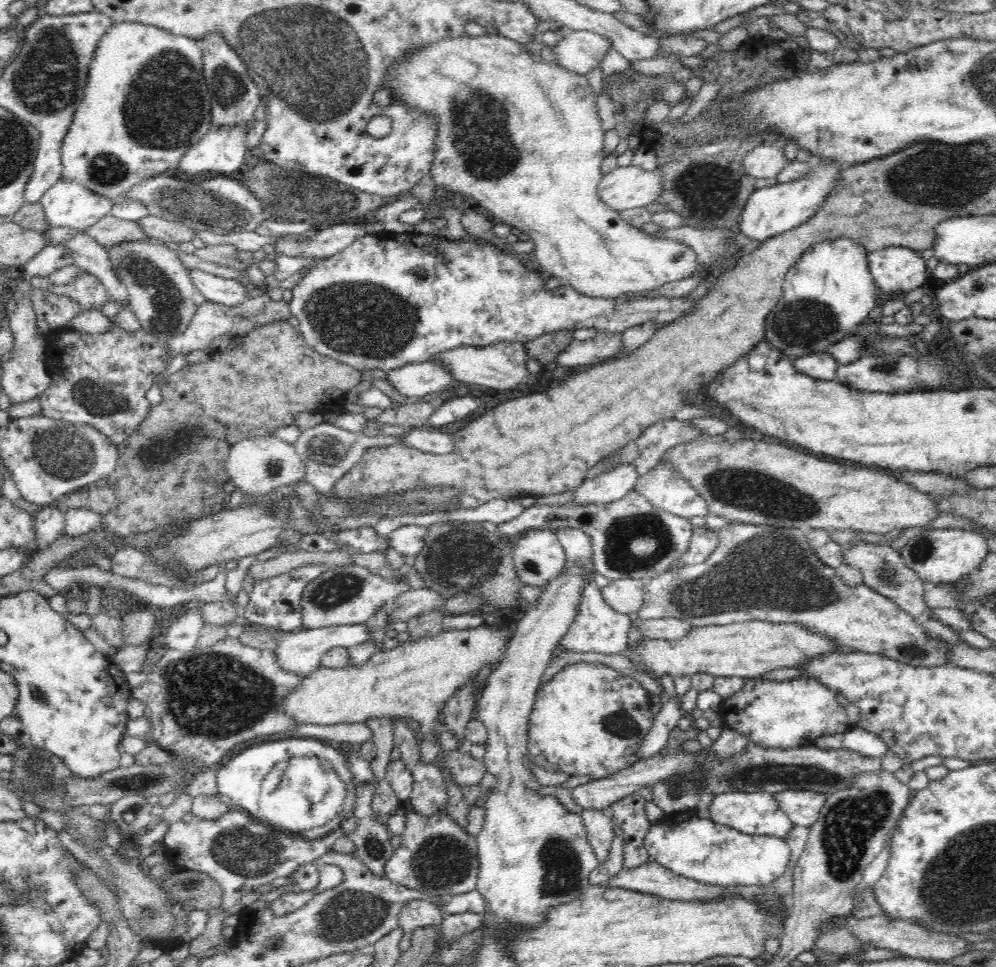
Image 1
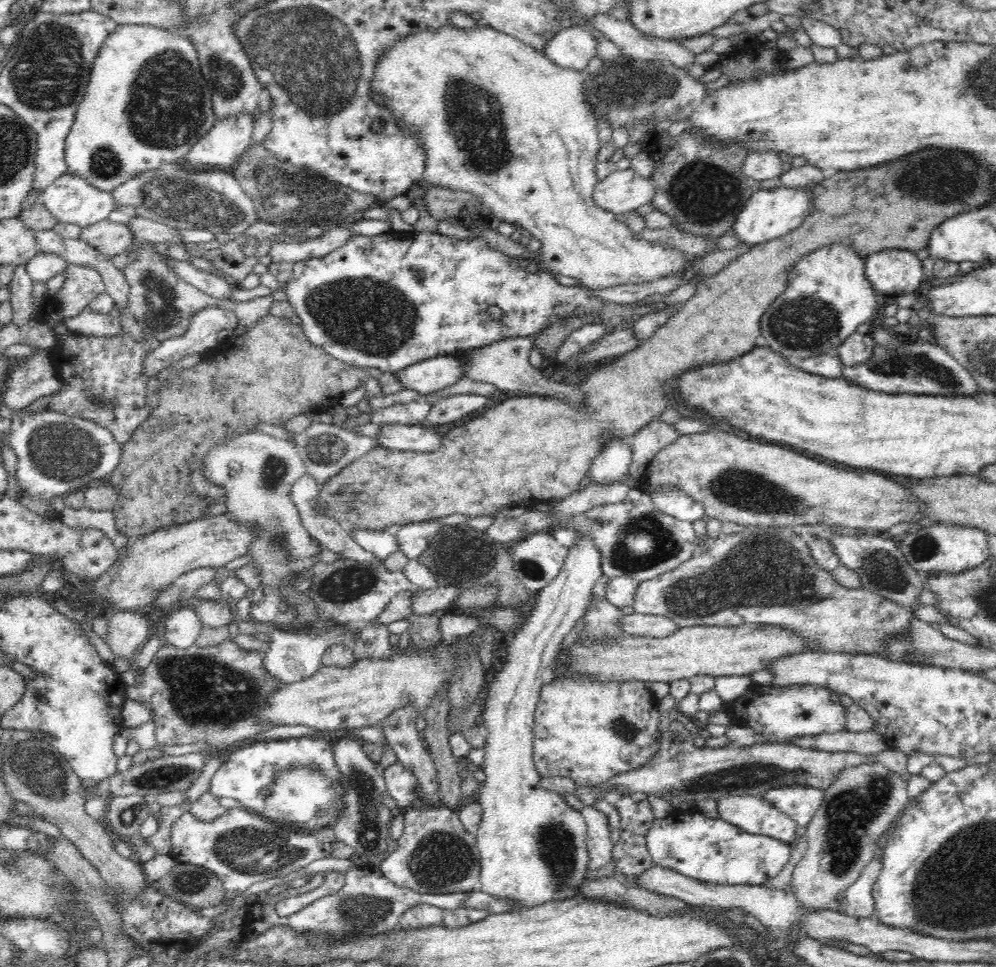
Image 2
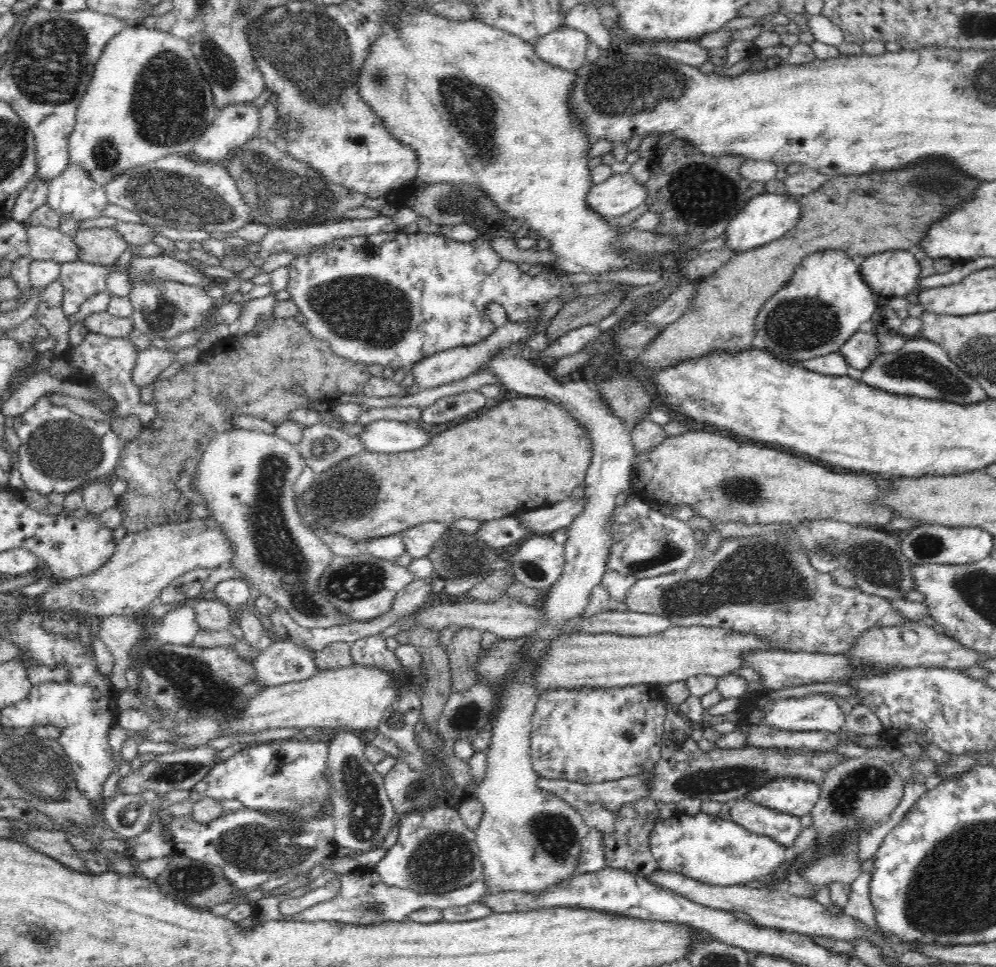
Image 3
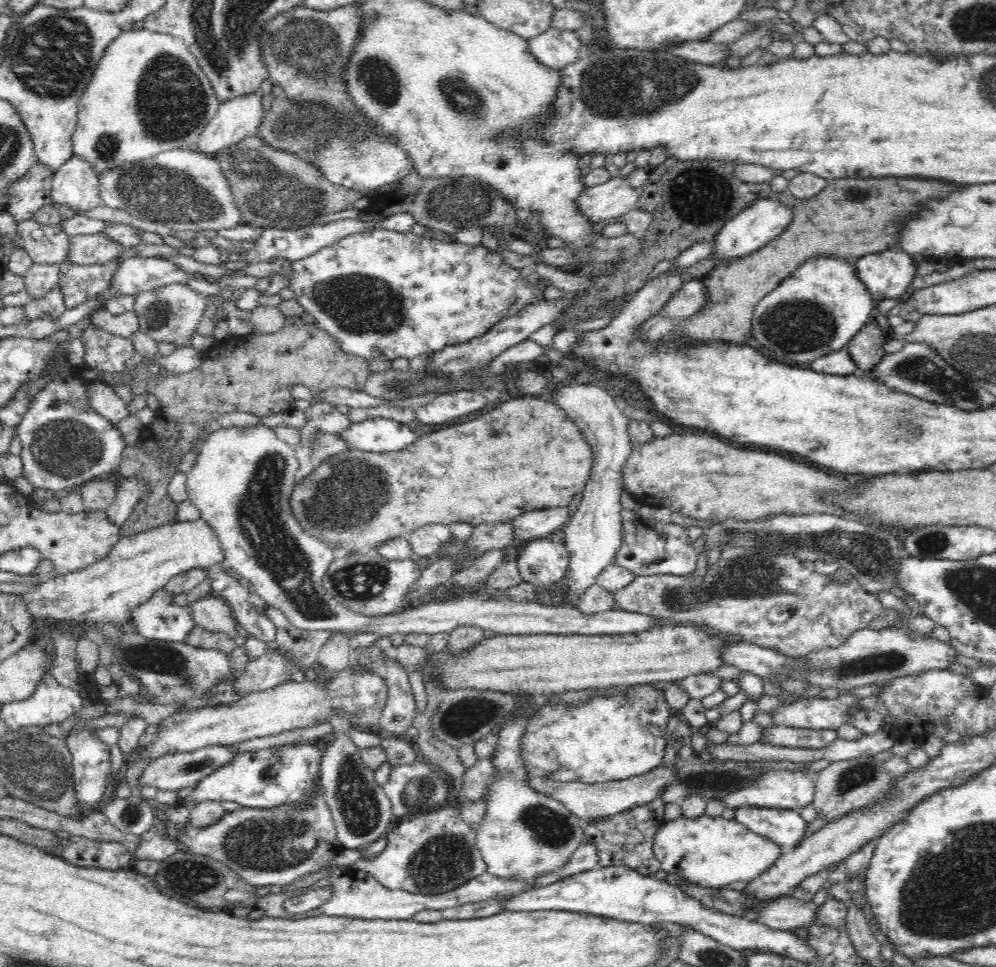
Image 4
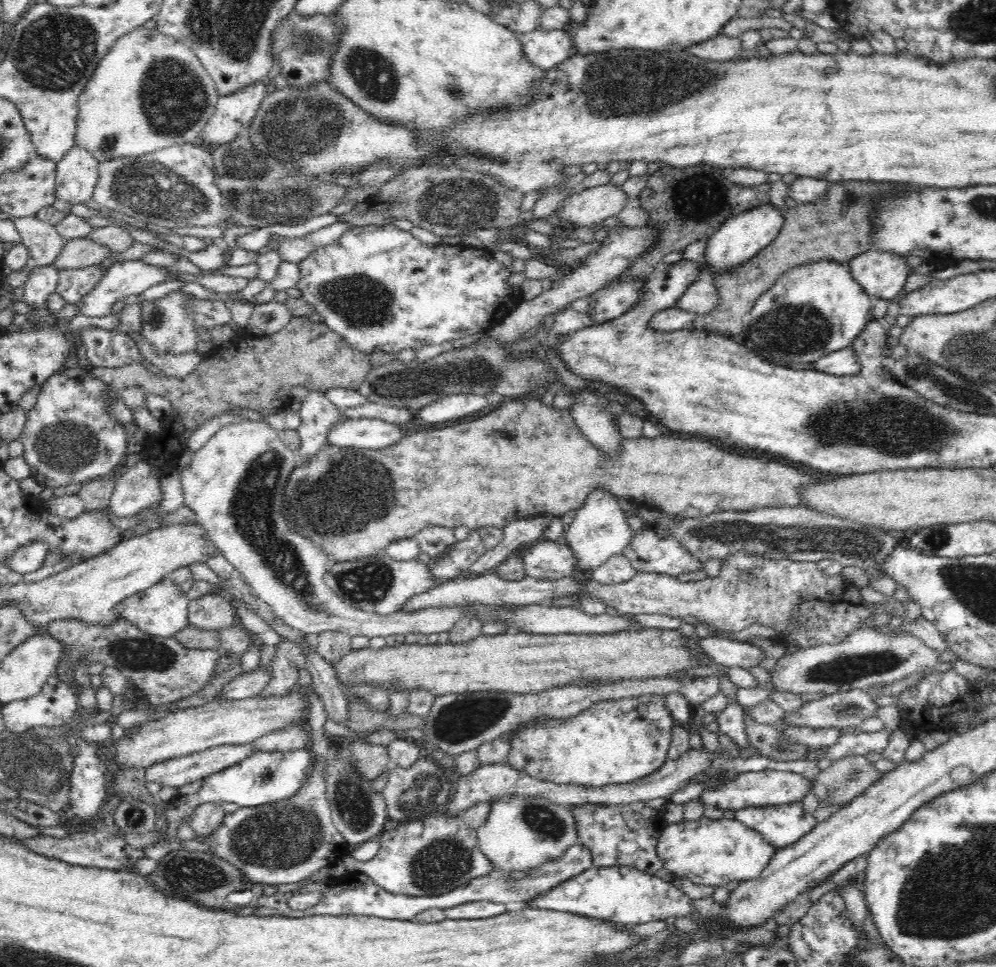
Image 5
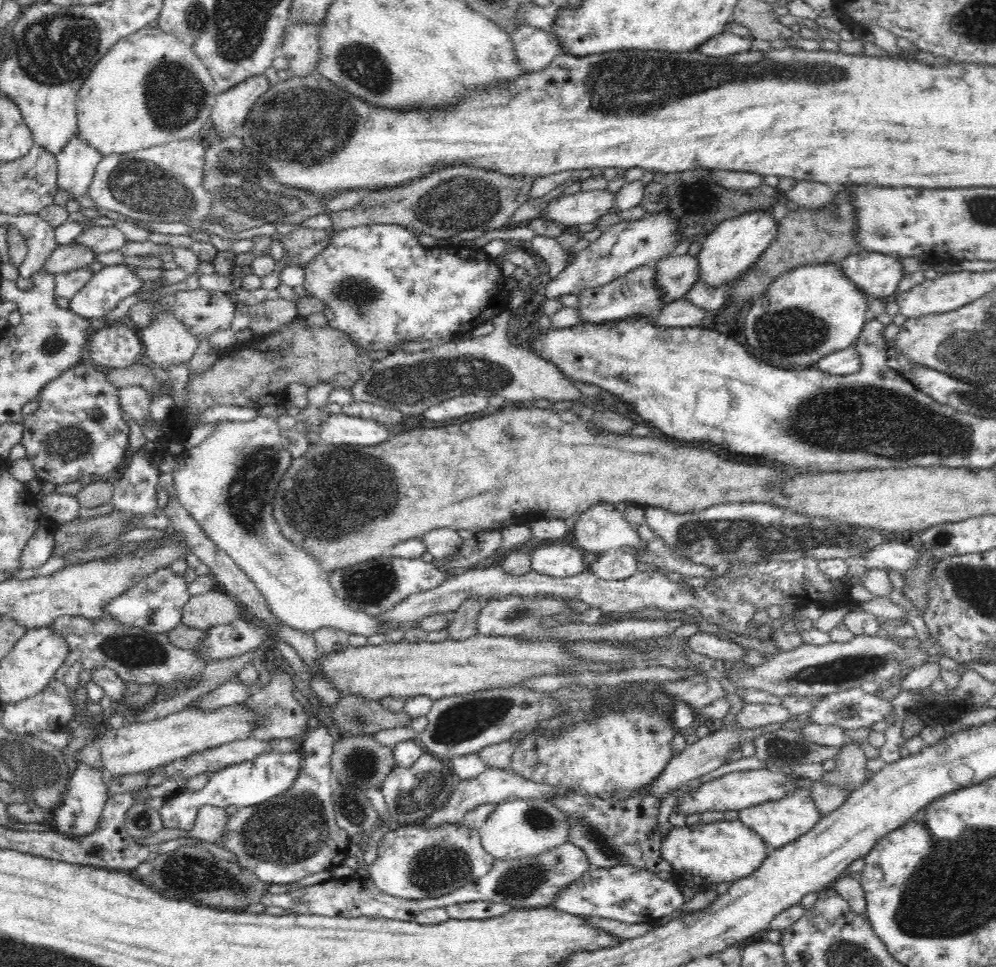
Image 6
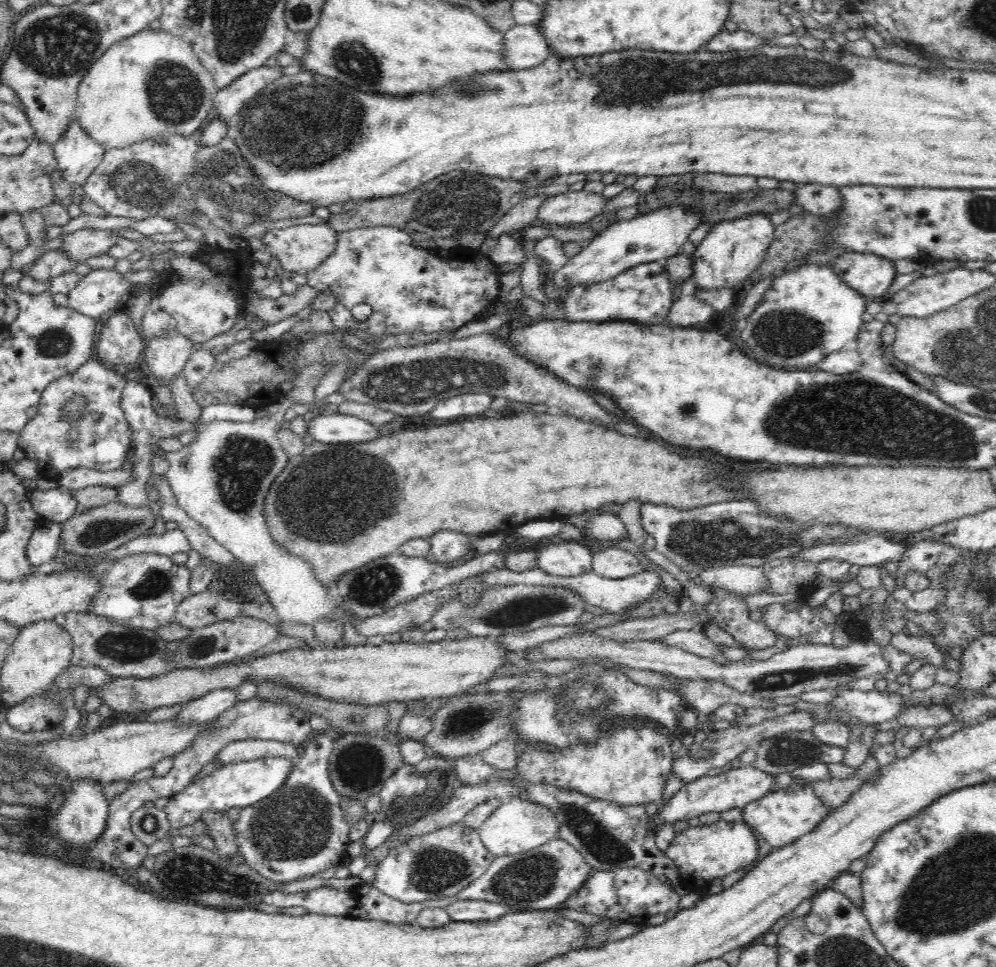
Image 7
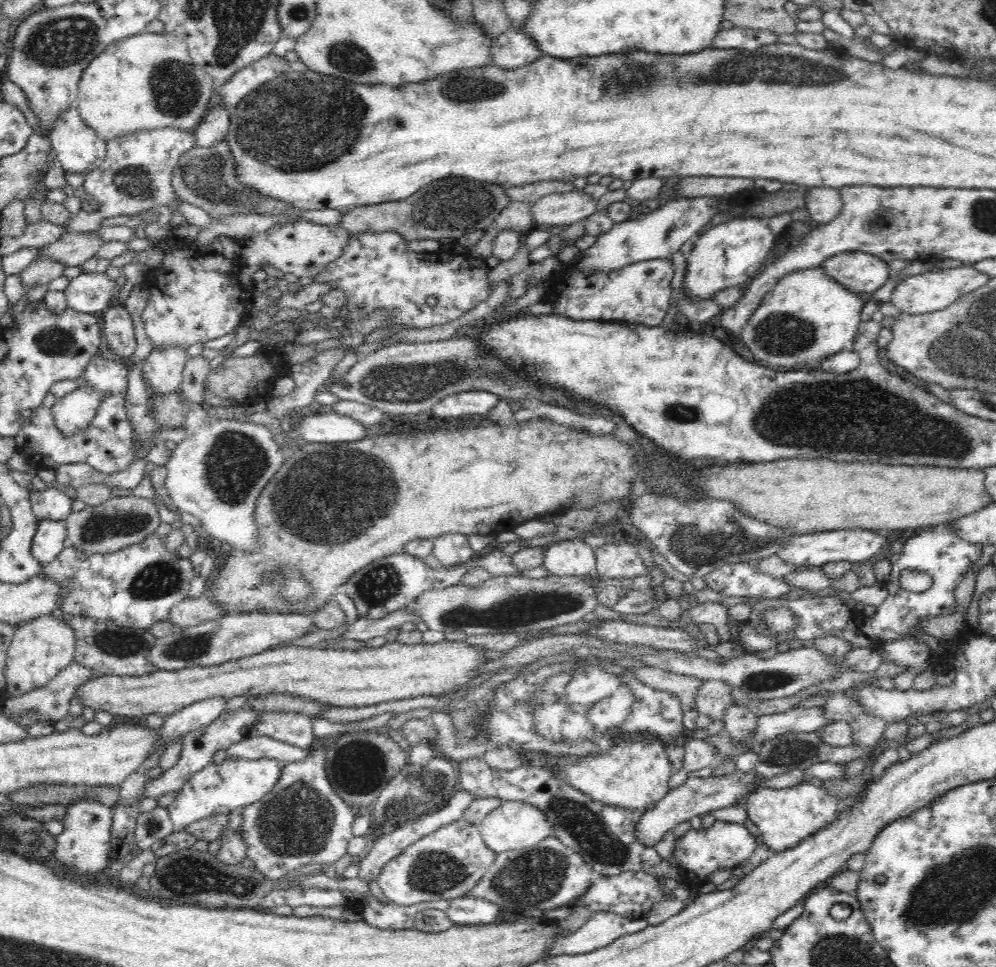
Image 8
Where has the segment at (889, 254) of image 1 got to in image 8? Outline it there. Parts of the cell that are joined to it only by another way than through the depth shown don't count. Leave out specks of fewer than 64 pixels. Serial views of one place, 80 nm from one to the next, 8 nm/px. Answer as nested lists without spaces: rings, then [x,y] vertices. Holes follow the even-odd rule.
[[[860,250],[830,256],[822,267],[828,276],[864,298],[880,290],[892,274],[887,262]]]

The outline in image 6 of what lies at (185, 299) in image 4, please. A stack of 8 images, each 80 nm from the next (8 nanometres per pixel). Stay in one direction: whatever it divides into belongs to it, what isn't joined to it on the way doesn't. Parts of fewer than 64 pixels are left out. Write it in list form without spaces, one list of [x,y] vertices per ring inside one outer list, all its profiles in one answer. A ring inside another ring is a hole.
[[[166,309],[154,315],[140,332],[143,352],[166,371],[170,365],[190,362],[199,346],[198,337]]]

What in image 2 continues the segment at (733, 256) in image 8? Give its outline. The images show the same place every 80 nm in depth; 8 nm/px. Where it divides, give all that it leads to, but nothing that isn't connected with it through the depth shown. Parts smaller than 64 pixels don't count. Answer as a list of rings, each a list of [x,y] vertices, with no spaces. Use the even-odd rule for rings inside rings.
[[[782,185],[774,189],[760,189],[747,200],[732,229],[740,242],[749,246],[780,238],[804,223],[811,214],[812,200],[812,189],[796,189]]]

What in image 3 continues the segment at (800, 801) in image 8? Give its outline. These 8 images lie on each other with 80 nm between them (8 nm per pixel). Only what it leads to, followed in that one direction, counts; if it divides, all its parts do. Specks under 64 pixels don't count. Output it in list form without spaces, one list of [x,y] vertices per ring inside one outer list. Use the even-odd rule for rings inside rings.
[[[748,797],[736,799],[728,814],[732,822],[754,834],[769,836],[789,851],[792,850],[794,841],[803,829],[800,818],[759,805]]]

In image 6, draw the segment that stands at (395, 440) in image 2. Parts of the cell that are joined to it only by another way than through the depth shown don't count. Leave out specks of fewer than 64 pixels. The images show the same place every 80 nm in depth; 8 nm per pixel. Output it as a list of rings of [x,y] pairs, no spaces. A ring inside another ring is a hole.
[[[330,415],[320,430],[321,443],[372,447],[391,437],[388,426],[380,422],[346,415]]]

